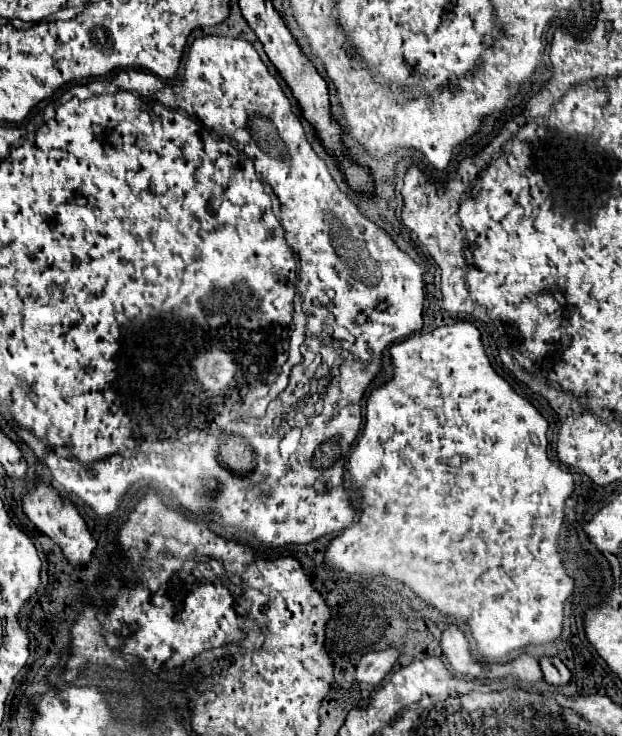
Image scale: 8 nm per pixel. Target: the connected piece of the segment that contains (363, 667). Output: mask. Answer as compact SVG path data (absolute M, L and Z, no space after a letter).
M387 648L387 650L381 650L381 652L369 652L359 660L355 678L361 684L377 686L393 670L399 656L401 656L399 648Z

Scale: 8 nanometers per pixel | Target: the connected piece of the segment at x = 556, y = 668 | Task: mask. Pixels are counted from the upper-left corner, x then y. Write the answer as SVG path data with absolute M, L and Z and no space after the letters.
M543 656L539 658L539 664L541 664L541 670L543 670L543 678L553 684L553 686L565 686L571 678L571 672L567 670L567 666L557 658L549 658L549 656Z

